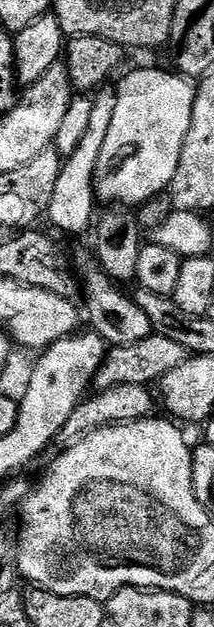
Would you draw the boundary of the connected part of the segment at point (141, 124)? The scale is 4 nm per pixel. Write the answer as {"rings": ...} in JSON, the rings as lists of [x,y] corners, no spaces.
{"rings":[[[137,69],[116,86],[115,111],[97,165],[96,196],[102,202],[114,197],[118,206],[136,207],[168,190],[191,127],[194,90],[189,85],[173,71]]]}

